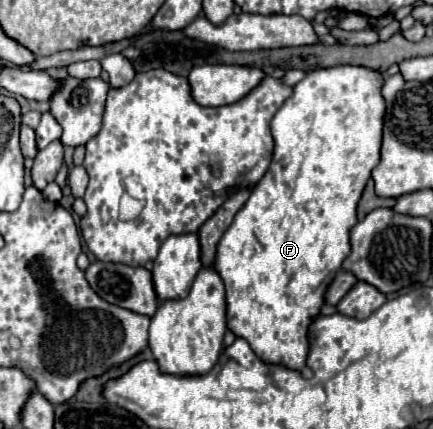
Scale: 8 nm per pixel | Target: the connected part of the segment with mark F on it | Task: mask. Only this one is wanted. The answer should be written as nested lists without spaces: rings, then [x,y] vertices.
[[[336,65],[330,69],[314,69],[304,75],[302,81],[298,81],[292,87],[292,95],[282,103],[278,113],[272,117],[270,131],[274,137],[274,153],[272,163],[266,171],[266,175],[254,185],[246,205],[236,213],[230,229],[224,233],[222,241],[218,243],[218,253],[214,261],[214,269],[220,273],[224,285],[226,285],[226,301],[228,301],[228,329],[250,343],[254,353],[262,357],[266,363],[280,363],[290,369],[302,371],[302,375],[310,377],[310,369],[306,367],[306,355],[308,355],[308,325],[312,319],[320,313],[320,307],[324,305],[324,293],[326,285],[334,279],[334,273],[340,271],[342,261],[350,255],[350,229],[356,223],[356,205],[360,201],[360,195],[366,187],[366,181],[370,179],[370,171],[380,161],[380,145],[382,145],[382,125],[384,125],[384,113],[386,113],[386,101],[382,97],[382,85],[384,85],[384,73],[376,69],[366,69],[362,65]]]

